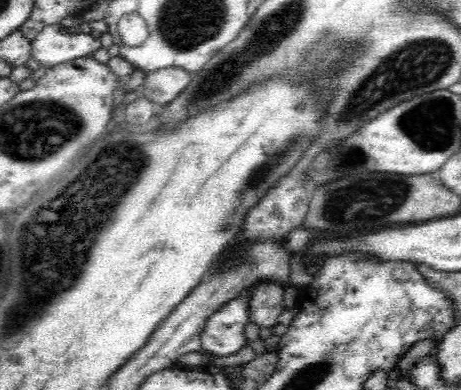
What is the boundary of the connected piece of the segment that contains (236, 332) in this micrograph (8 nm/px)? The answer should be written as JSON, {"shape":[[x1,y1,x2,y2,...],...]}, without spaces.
{"shape":[[248,292,223,304,207,319,201,332,203,350,219,357,237,353,245,345,249,315]]}

